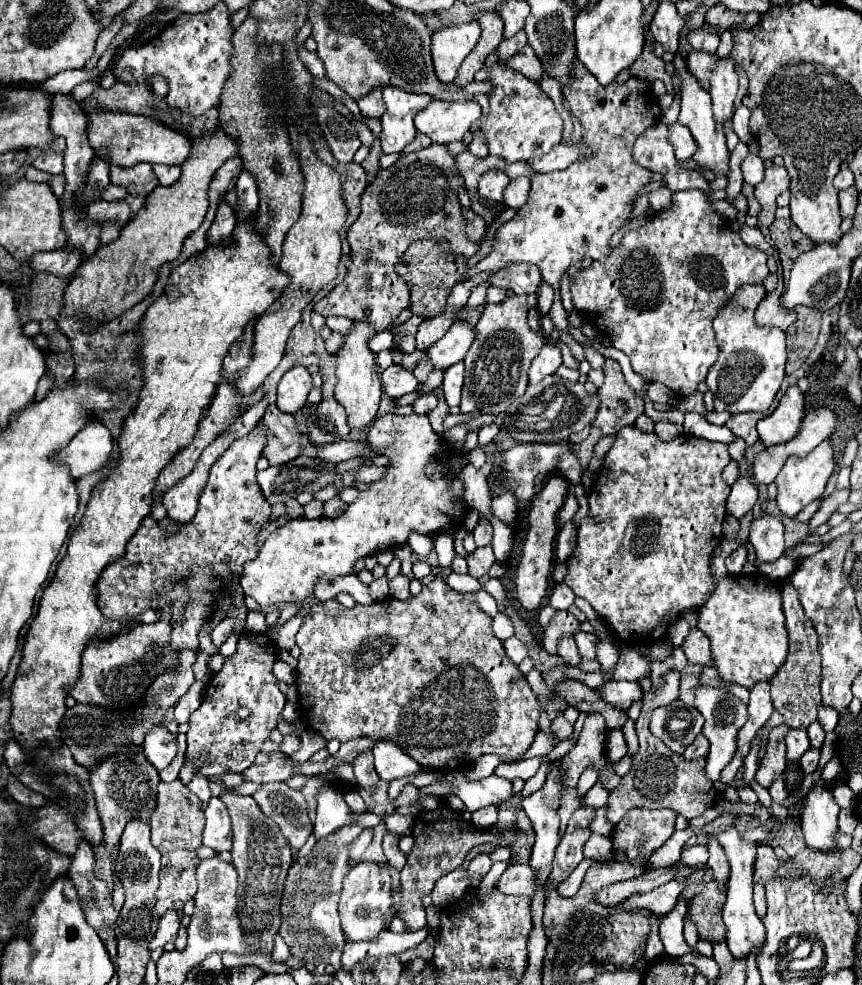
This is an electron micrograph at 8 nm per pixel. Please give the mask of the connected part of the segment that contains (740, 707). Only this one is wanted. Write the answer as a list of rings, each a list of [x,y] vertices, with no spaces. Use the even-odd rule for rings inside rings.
[[[698,681],[696,689],[694,689],[694,707],[706,719],[706,723],[702,727],[702,735],[710,741],[710,753],[706,757],[706,775],[712,781],[718,781],[720,771],[732,761],[732,757],[736,753],[736,735],[738,735],[740,727],[748,721],[748,707],[738,697],[734,697],[730,691],[718,689],[718,687],[708,687],[702,681]]]

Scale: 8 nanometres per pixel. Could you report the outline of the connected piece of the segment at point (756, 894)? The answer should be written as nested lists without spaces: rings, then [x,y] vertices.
[[[761,881],[754,883],[753,887],[753,902],[758,916],[763,919],[766,915],[766,897],[765,887]]]

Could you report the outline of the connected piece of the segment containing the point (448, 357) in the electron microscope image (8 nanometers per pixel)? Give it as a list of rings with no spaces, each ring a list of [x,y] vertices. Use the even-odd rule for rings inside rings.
[[[460,321],[460,323],[454,323],[448,333],[438,341],[434,343],[430,349],[428,349],[428,357],[432,361],[432,369],[440,369],[440,371],[446,371],[448,367],[452,367],[454,363],[462,361],[464,355],[468,353],[470,345],[474,341],[474,327],[470,327],[468,323]]]

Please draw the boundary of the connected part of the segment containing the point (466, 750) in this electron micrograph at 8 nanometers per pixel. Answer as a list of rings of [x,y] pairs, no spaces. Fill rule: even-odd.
[[[436,575],[432,583],[424,585],[422,591],[418,593],[418,597],[410,597],[406,601],[388,597],[388,599],[376,601],[372,605],[354,605],[352,609],[346,609],[336,599],[330,599],[324,603],[322,601],[306,603],[304,609],[306,609],[306,617],[296,635],[296,645],[302,651],[302,655],[298,657],[298,667],[296,667],[296,681],[298,681],[296,711],[298,711],[300,721],[310,731],[320,733],[326,741],[338,739],[340,743],[346,743],[356,737],[370,737],[374,743],[392,741],[408,757],[418,761],[422,767],[436,769],[436,771],[466,769],[478,757],[482,757],[486,753],[496,753],[500,757],[506,757],[504,761],[508,761],[510,757],[520,757],[526,753],[526,749],[530,749],[534,735],[538,731],[538,717],[540,717],[540,707],[538,707],[534,691],[526,683],[526,677],[520,671],[516,671],[516,665],[508,659],[508,655],[502,647],[502,641],[492,633],[492,627],[490,627],[492,619],[484,611],[480,611],[480,607],[474,603],[474,595],[468,595],[468,593],[462,595],[462,593],[452,591],[446,585],[446,581],[442,579],[442,575]]]

